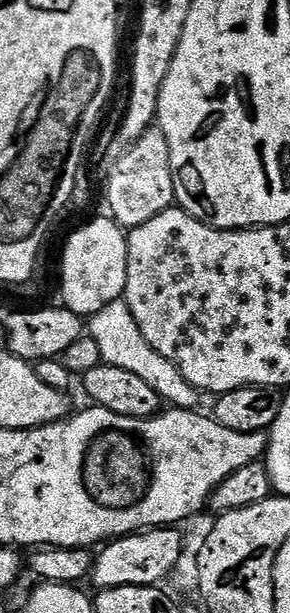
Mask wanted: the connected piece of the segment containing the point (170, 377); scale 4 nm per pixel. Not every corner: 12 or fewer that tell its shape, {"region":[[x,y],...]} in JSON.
{"region":[[123,298],[87,320],[101,363],[142,377],[169,408],[202,392],[138,329]]}

